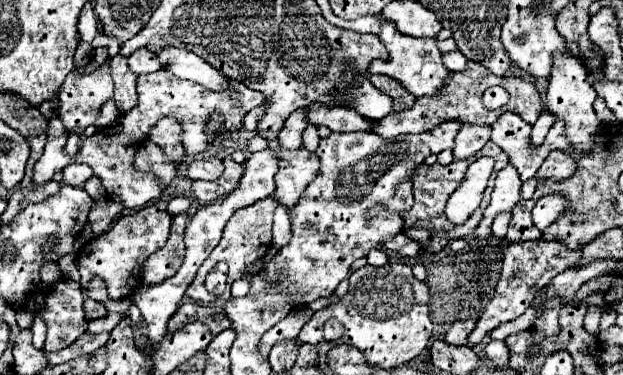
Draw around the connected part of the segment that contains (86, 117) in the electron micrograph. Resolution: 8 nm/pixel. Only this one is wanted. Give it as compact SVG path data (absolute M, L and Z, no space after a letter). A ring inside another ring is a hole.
M108 62L86 76L72 72L60 88L60 120L70 132L82 134L86 126L96 122L98 110L106 100L112 98L112 90L114 84Z

